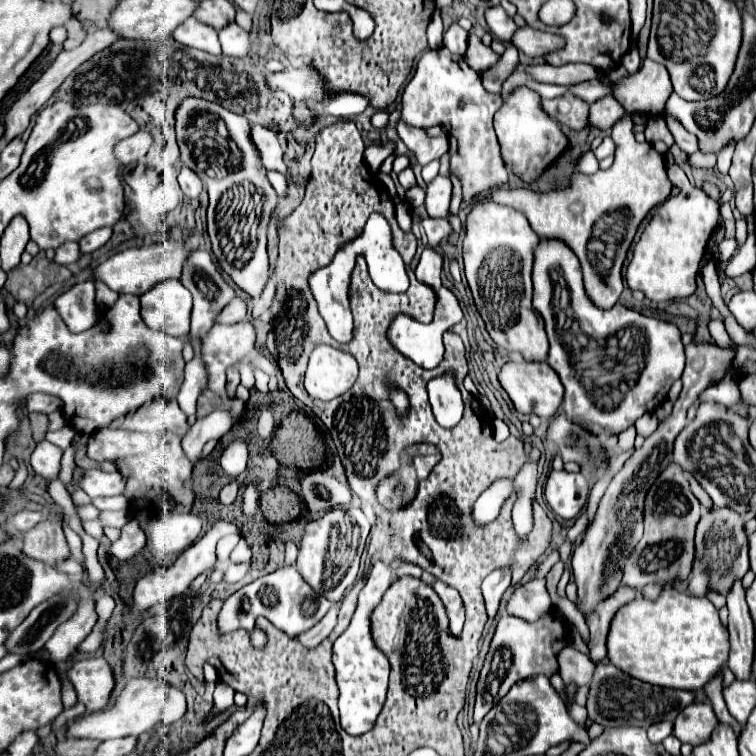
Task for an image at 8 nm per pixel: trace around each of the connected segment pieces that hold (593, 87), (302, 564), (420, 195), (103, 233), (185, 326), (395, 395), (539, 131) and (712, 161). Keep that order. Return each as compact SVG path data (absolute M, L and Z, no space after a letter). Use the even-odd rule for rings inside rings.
M588 80L588 82L584 82L584 84L568 86L568 92L592 104L594 100L602 98L604 94L612 94L612 88L610 88L610 86L604 86L604 84L600 84L598 80Z
M330 510L322 518L306 524L306 532L300 542L298 572L314 590L324 590L324 586L322 586L324 556L328 552L330 532L332 532L334 524L336 524L336 516L334 516L334 510Z
M414 186L414 188L410 188L410 190L406 192L406 200L410 202L410 206L412 206L412 208L418 208L418 206L422 206L422 204L424 204L424 190L422 190L420 186Z
M110 226L98 228L98 230L94 230L94 232L86 234L84 238L80 238L80 240L78 240L80 252L82 252L82 254L90 254L90 252L98 250L100 246L104 246L110 238L112 238L112 228L110 228Z
M162 280L140 296L142 320L152 330L162 330L172 336L190 332L192 294L180 280Z
M392 390L390 398L392 398L392 404L396 406L396 412L400 416L404 416L408 412L408 396L404 396L404 392L400 392L400 390Z
M522 86L508 96L504 106L494 116L494 128L500 142L500 152L506 168L514 172L522 182L536 182L544 170L548 170L568 148L568 138L542 108L540 96Z
M695 152L687 156L687 163L692 167L714 169L717 164L717 157L714 154L703 155Z

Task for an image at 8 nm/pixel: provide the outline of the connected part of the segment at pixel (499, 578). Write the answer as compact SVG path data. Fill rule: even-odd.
M498 568L494 572L490 572L484 582L482 582L482 592L484 592L484 600L486 600L486 610L488 616L496 616L498 612L498 604L502 594L506 592L506 588L512 582L512 570L510 568Z

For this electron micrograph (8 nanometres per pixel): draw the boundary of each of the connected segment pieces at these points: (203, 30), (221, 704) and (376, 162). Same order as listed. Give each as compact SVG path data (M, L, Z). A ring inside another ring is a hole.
M188 18L184 20L184 24L180 24L180 28L176 28L172 32L174 40L188 46L188 48L196 48L196 50L204 50L210 54L220 54L220 42L218 42L218 34L214 28L198 22L196 18Z
M218 680L214 690L214 712L222 712L230 706L234 706L234 690L228 684Z
M386 142L386 144L373 143L368 148L365 148L364 160L368 162L368 166L370 166L372 172L378 172L380 166L382 166L382 162L390 154L394 154L394 150L396 150L394 142Z

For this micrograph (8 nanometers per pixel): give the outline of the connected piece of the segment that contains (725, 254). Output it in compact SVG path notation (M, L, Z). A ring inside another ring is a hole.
M722 240L722 242L718 244L718 260L720 260L722 264L726 264L726 262L732 258L734 250L736 250L736 240Z

